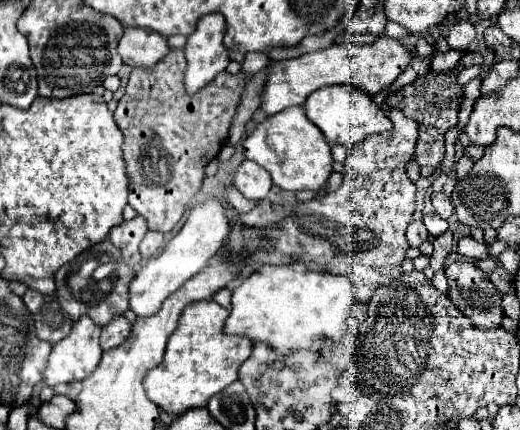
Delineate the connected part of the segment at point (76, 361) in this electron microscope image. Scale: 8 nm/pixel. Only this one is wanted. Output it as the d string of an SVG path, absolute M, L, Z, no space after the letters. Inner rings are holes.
M81 317L75 321L71 333L51 349L45 371L47 385L55 387L59 383L89 377L101 359L99 335L101 327L95 325L91 317Z

